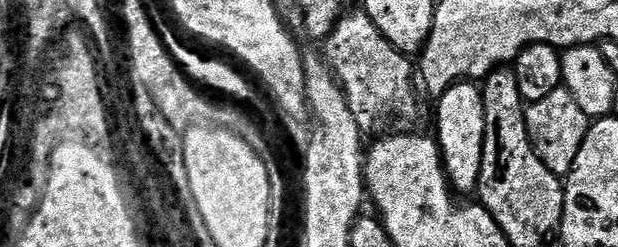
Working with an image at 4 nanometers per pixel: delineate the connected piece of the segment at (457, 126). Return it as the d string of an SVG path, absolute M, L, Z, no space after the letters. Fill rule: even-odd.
M460 81L454 83L445 93L438 96L439 105L435 109L435 131L434 138L439 144L439 151L443 155L443 168L447 171L447 182L450 183L452 192L460 196L467 195L476 190L481 177L481 161L485 157L485 101L480 84L475 81Z

